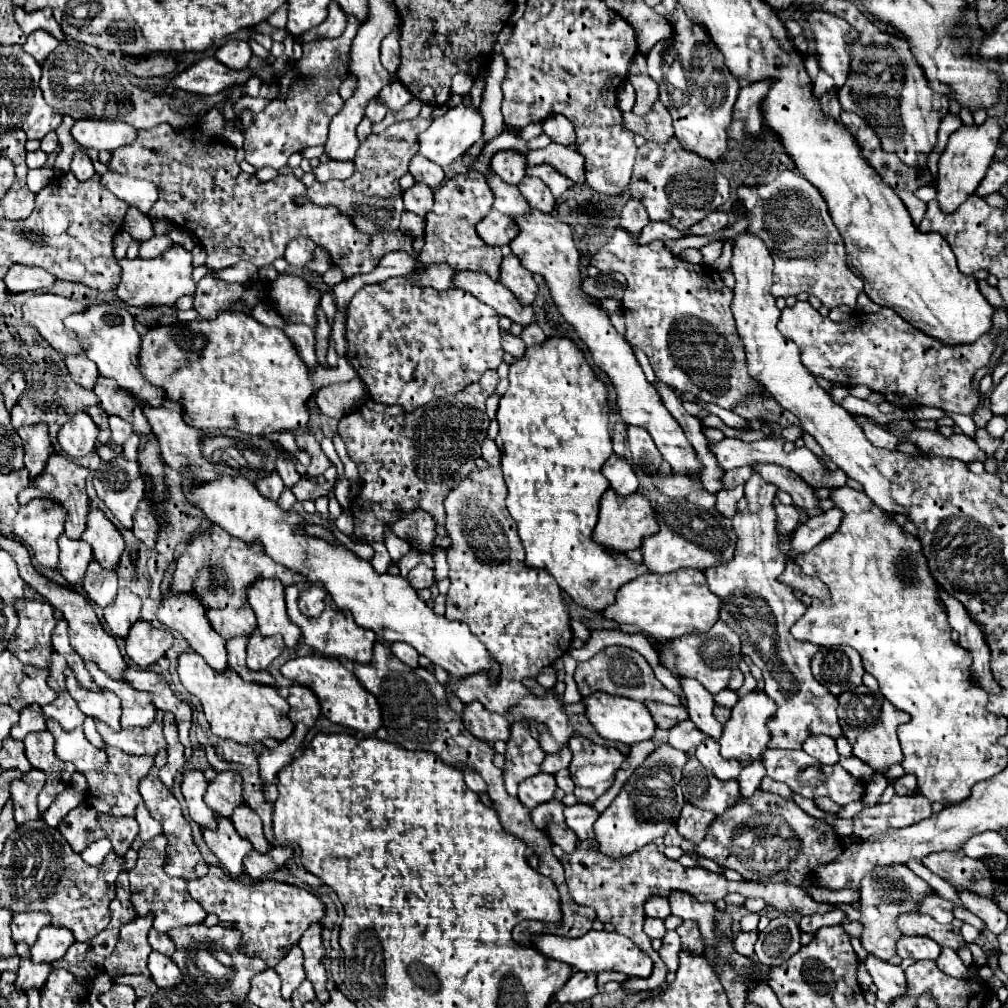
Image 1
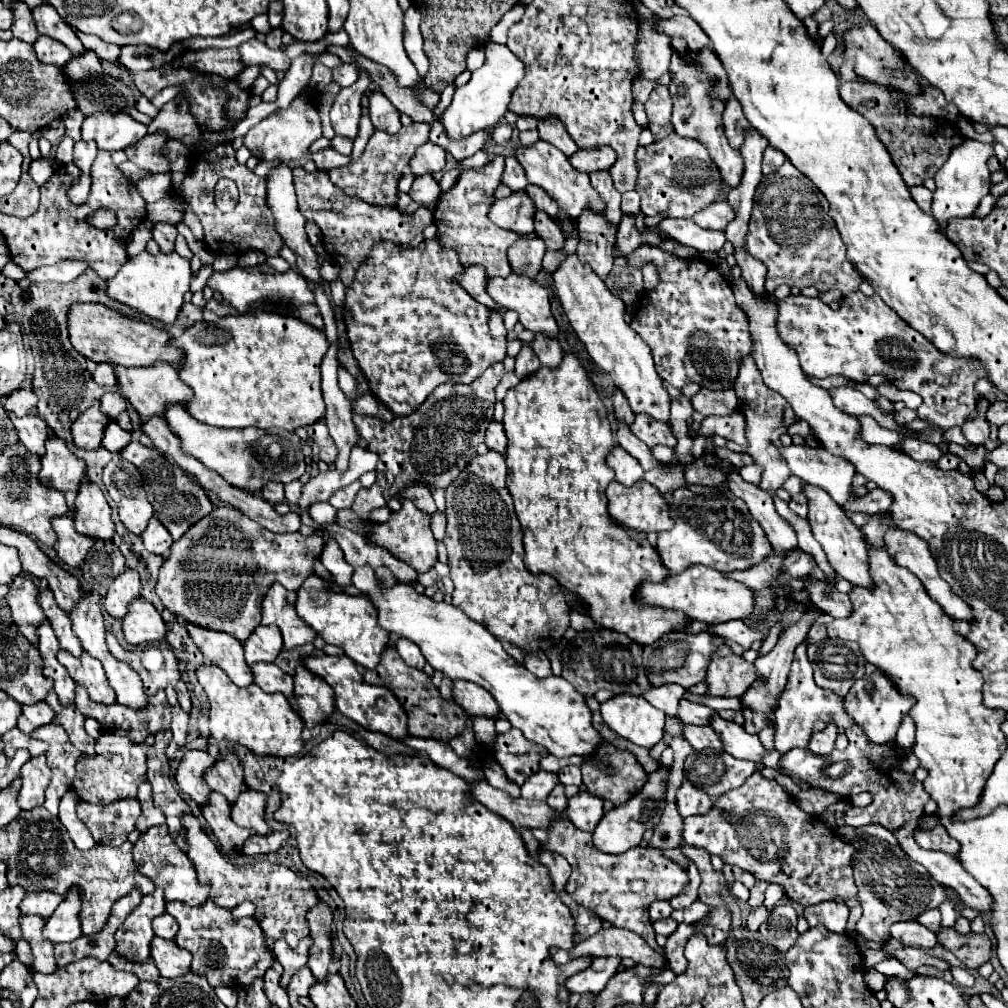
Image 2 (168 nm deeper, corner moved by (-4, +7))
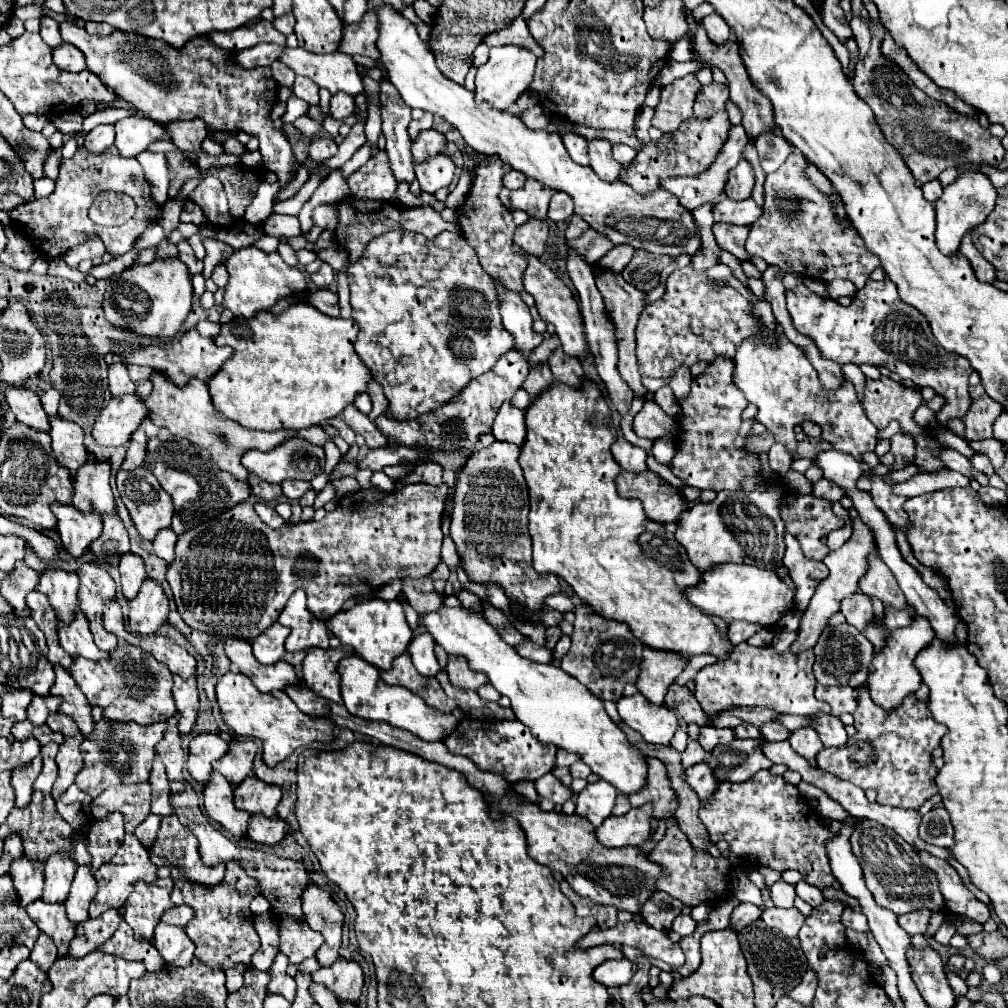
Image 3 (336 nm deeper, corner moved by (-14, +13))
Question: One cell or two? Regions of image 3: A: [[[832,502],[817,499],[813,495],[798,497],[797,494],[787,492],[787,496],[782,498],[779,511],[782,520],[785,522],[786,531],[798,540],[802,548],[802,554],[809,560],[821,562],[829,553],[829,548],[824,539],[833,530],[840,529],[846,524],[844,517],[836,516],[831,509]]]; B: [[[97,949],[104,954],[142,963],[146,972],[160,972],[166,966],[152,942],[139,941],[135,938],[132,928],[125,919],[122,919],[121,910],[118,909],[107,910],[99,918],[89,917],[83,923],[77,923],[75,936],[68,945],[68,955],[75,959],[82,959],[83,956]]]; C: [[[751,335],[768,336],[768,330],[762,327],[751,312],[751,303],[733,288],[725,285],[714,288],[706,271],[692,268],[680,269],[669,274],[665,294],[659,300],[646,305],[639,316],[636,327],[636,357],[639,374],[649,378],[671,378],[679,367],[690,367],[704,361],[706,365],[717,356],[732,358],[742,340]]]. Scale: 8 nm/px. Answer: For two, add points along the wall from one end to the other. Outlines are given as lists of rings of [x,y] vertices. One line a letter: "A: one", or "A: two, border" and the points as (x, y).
A: one
B: two, border (122, 919), (110, 937), (97, 948)
C: one

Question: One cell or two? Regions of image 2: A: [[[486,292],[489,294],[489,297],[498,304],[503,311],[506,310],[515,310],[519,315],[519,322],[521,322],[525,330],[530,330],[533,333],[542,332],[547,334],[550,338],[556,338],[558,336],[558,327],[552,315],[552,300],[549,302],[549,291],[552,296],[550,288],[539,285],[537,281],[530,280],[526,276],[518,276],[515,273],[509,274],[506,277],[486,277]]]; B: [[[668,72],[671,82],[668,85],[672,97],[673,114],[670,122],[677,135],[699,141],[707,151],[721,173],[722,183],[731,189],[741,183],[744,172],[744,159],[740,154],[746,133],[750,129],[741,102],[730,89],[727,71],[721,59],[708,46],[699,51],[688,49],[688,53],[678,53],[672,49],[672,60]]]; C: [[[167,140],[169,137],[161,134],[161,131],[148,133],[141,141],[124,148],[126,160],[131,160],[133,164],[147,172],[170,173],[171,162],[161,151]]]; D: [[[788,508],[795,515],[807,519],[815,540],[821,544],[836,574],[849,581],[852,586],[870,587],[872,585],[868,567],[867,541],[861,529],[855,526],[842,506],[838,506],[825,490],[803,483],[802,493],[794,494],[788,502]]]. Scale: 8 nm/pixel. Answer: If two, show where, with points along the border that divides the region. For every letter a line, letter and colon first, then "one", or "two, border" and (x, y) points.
A: one
B: two, border (733, 97), (726, 103), (721, 115), (721, 121), (729, 144), (733, 148), (739, 149)
C: one
D: two, border (802, 492), (807, 500), (806, 518)

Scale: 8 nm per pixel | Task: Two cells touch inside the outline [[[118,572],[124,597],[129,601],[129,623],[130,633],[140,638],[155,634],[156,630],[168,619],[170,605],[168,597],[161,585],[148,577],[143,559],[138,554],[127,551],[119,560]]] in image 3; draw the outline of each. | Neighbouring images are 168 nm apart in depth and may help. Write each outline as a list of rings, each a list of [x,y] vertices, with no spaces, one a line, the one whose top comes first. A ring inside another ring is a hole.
[[[127,551],[119,560],[118,572],[124,597],[128,601],[135,599],[143,581],[148,577],[143,559],[138,554]]]
[[[149,577],[143,581],[135,599],[129,601],[130,633],[140,638],[155,634],[168,619],[170,605],[161,585]]]

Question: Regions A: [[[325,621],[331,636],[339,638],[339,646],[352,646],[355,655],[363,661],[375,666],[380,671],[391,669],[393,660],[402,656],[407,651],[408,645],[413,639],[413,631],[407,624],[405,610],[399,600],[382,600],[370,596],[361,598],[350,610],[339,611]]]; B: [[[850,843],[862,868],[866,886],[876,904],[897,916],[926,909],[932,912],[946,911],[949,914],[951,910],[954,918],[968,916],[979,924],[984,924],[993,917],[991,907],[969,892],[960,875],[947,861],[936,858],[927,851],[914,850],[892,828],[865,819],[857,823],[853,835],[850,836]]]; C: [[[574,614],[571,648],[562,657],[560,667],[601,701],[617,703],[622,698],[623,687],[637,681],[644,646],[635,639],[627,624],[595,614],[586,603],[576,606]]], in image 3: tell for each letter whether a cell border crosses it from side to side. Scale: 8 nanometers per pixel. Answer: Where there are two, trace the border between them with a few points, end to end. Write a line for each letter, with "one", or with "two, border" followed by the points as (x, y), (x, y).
A: one
B: two, border (916, 851), (918, 857), (936, 877), (945, 910)
C: one

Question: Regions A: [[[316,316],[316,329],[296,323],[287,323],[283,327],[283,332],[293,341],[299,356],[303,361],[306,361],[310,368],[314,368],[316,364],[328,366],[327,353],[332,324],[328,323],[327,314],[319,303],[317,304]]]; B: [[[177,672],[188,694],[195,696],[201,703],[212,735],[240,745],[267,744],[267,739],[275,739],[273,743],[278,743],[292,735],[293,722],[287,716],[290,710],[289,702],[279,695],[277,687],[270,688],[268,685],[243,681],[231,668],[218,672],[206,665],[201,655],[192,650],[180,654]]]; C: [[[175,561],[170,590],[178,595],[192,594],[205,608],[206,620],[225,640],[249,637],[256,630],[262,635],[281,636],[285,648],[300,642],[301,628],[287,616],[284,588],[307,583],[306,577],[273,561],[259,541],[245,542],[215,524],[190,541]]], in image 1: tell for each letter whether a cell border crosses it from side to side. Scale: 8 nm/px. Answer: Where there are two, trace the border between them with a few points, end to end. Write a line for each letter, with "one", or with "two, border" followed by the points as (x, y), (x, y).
A: two, border (314, 329), (315, 360), (318, 363)
B: one
C: two, border (284, 587), (275, 577), (265, 577), (247, 590), (257, 629)

